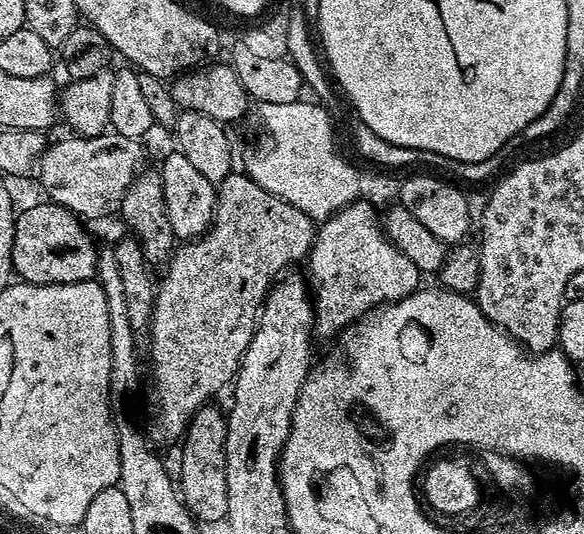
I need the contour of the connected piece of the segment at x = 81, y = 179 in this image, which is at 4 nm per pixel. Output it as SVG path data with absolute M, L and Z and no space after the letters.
M106 130L100 136L70 135L70 140L50 143L35 165L41 184L52 203L80 216L82 221L101 220L118 211L131 182L142 171L145 152L141 140Z

